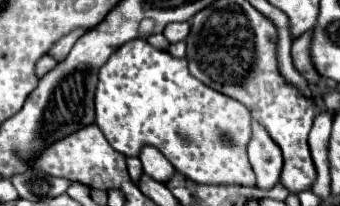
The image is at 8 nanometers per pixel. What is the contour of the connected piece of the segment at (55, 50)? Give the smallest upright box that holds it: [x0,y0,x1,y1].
[50,29,86,61]

